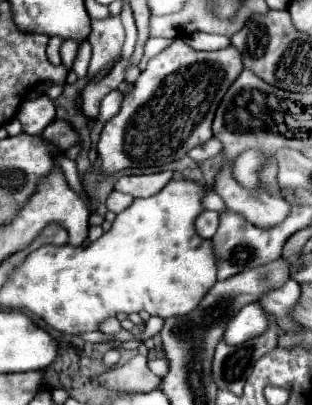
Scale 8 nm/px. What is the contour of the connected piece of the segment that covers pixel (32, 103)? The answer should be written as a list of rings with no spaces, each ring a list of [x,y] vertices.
[[[44,94],[38,100],[26,100],[16,114],[16,118],[22,124],[22,130],[26,134],[36,134],[36,136],[42,134],[42,130],[54,120],[54,116],[56,116],[54,102]]]

